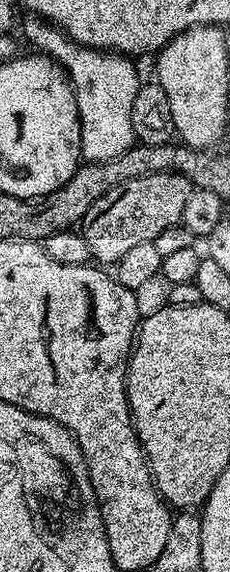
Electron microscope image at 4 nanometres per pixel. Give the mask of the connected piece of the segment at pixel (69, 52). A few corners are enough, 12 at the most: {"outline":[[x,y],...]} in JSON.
{"outline":[[38,18],[22,32],[66,69],[81,152],[110,161],[136,142],[135,61],[85,48]]}

